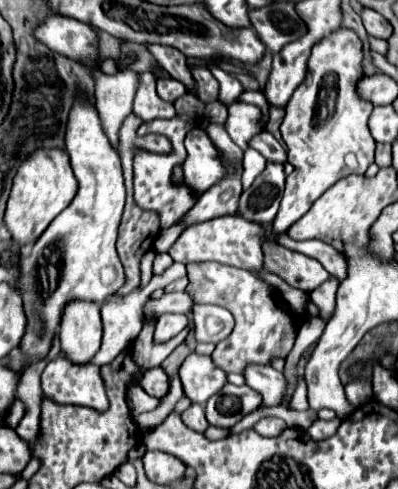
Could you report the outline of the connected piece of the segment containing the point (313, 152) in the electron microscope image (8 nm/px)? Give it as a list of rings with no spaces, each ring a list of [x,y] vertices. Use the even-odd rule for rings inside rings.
[[[338,28],[312,46],[306,78],[290,96],[280,124],[294,172],[286,178],[280,210],[272,224],[276,234],[286,232],[290,224],[300,220],[326,188],[348,174],[364,174],[374,162],[376,142],[368,130],[372,104],[356,90],[358,80],[364,76],[362,60],[362,40],[354,30]]]

